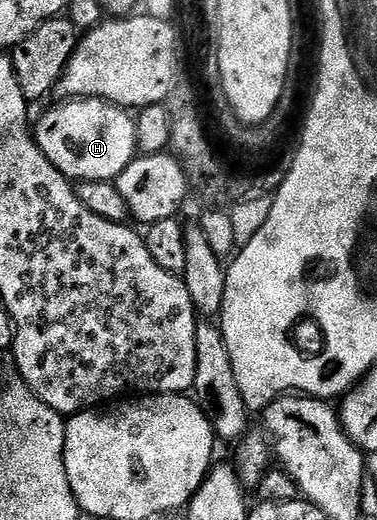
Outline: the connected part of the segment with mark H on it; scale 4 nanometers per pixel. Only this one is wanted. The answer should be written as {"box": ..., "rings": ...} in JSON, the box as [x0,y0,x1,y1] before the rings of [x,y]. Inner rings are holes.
{"box":[35,98,138,182],"rings":[[[74,98],[62,101],[35,122],[37,147],[59,168],[59,172],[77,182],[112,182],[138,157],[137,123],[130,111],[98,98]]]}

